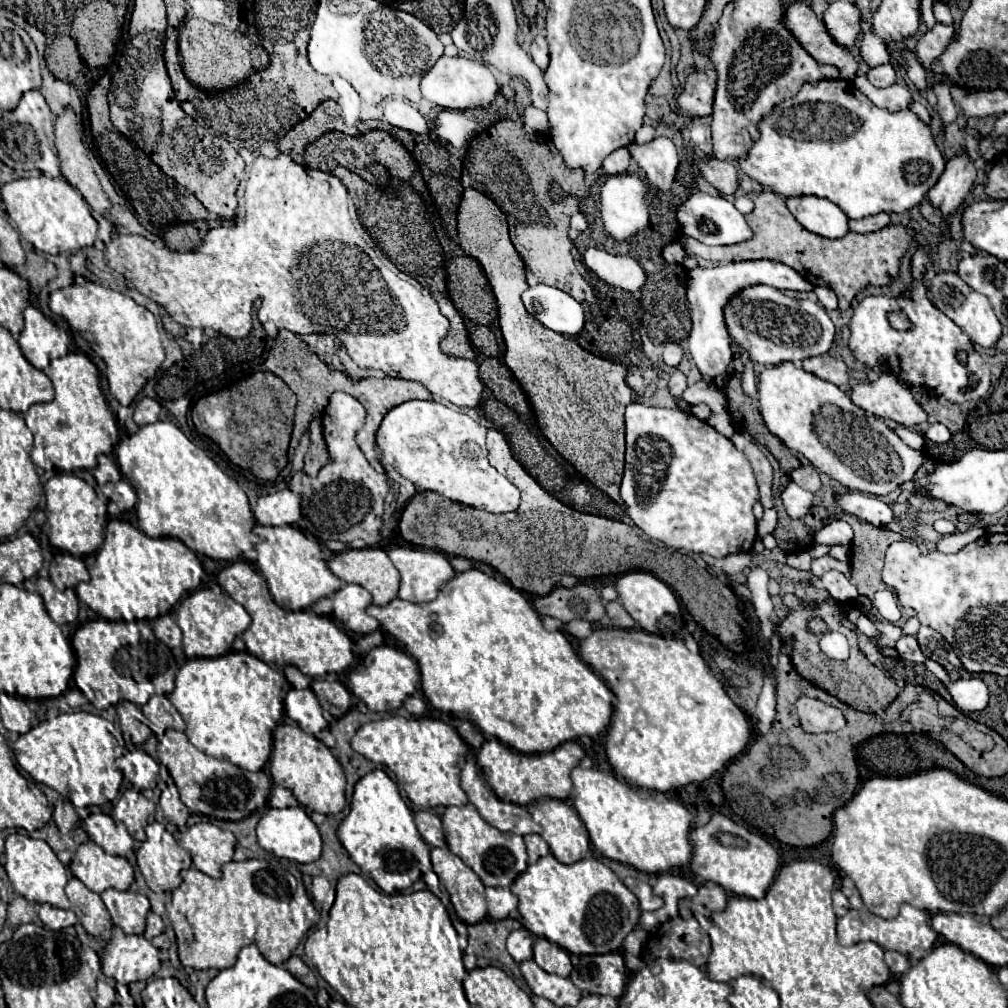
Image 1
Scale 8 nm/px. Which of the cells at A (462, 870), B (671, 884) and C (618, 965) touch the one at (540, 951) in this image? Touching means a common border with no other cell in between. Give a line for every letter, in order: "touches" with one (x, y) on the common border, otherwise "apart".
A: apart
B: apart
C: touches (572, 965)

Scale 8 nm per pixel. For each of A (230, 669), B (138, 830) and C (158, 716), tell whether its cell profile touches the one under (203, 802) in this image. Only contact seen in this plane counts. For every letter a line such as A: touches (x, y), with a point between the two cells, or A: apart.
A: touches (219, 758)
B: apart
C: touches (169, 728)

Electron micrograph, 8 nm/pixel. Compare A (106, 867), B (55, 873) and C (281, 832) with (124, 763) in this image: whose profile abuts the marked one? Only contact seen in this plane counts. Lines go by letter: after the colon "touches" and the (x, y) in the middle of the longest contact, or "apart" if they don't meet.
A: apart
B: apart
C: apart

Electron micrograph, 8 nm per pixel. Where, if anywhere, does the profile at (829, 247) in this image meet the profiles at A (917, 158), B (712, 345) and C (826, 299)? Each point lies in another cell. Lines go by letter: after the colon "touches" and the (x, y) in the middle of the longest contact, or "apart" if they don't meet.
A: touches (774, 191)
B: touches (770, 260)
C: touches (830, 289)

